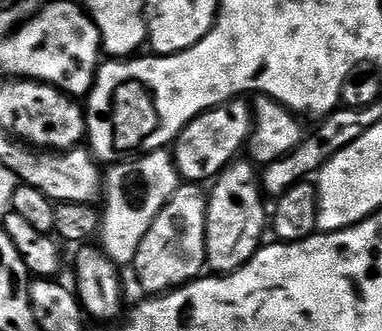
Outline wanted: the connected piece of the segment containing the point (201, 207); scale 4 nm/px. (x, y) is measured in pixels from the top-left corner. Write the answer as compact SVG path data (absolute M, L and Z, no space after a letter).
M180 183L172 197L159 209L145 238L141 239L133 263L135 276L147 294L162 294L173 288L182 288L192 280L199 279L207 268L205 250L205 218L207 196L198 183Z

